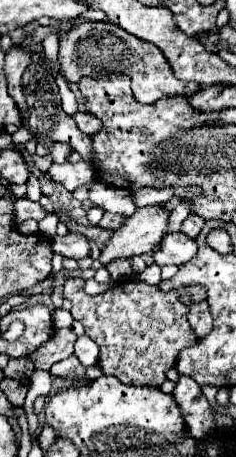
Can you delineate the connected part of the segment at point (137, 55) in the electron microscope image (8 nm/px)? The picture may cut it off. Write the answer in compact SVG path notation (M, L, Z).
M81 21L79 25L61 29L53 25L35 25L29 33L29 41L41 43L49 33L55 33L59 37L59 61L61 61L61 73L69 81L69 85L77 85L83 77L105 77L105 75L129 75L133 95L139 103L155 103L163 97L189 97L199 87L191 85L187 81L175 79L173 71L169 71L169 63L165 63L165 57L161 51L143 39L137 39L135 35L127 33L125 29L117 27L109 21Z

